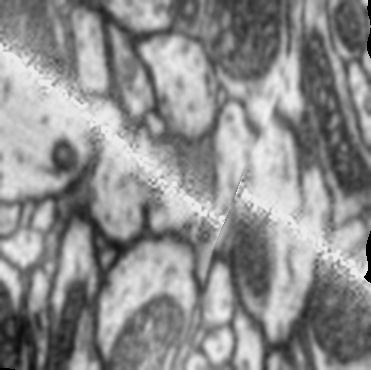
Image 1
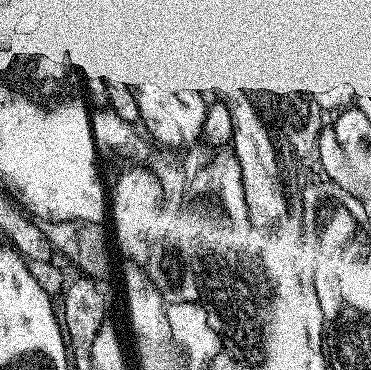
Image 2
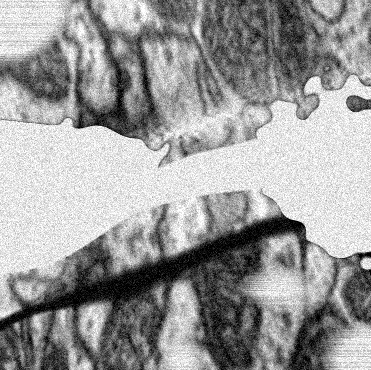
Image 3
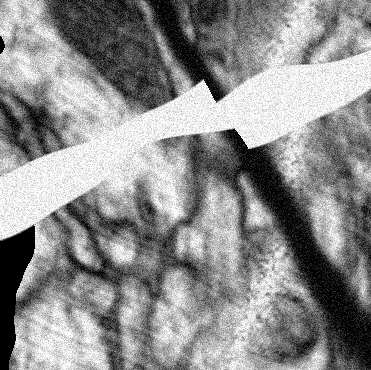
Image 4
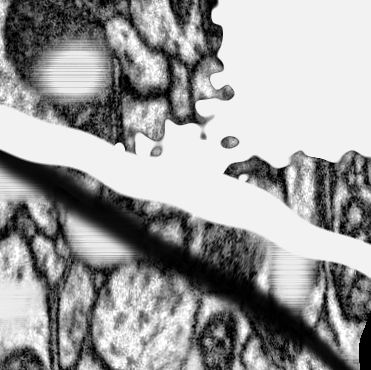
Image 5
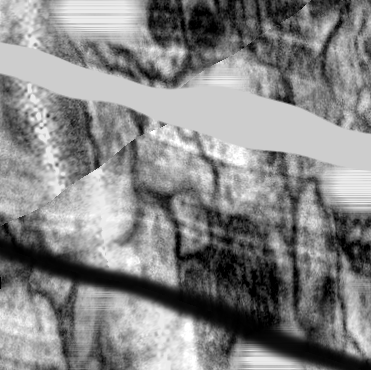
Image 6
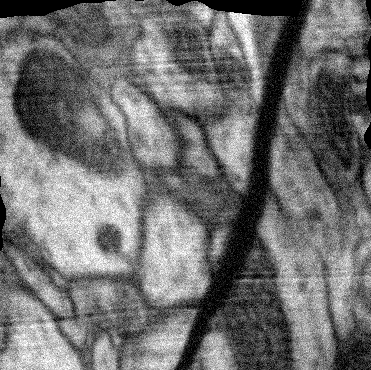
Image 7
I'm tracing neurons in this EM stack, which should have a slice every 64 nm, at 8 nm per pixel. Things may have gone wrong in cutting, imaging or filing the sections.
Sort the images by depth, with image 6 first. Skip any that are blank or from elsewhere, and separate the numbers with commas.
6, 4, 5, 2, 7, 3, 1

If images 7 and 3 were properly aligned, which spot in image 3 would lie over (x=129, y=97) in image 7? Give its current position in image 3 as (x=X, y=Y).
(x=82, y=24)

